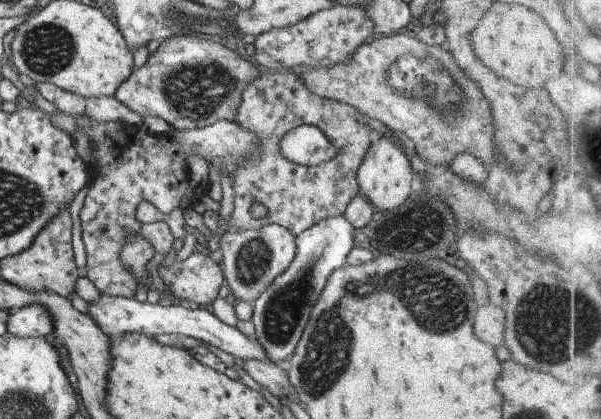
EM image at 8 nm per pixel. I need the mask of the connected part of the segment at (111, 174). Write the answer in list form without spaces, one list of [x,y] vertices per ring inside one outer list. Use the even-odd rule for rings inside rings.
[[[56,109],[49,116],[50,124],[70,135],[76,130],[84,132],[90,146],[90,160],[96,166],[92,182],[80,208],[80,237],[83,242],[86,263],[84,274],[96,287],[100,295],[109,297],[134,298],[137,282],[132,279],[132,271],[119,259],[119,252],[126,243],[128,234],[138,234],[152,245],[154,252],[166,255],[174,238],[164,221],[141,223],[134,217],[134,210],[140,202],[150,202],[158,212],[168,214],[180,206],[180,200],[195,198],[202,189],[190,188],[186,158],[196,154],[207,164],[214,164],[218,170],[226,166],[226,172],[234,170],[242,156],[254,156],[259,152],[258,138],[249,130],[236,126],[233,122],[218,120],[204,128],[184,129],[176,134],[167,132],[154,136],[142,125],[121,122],[100,124],[88,120],[88,116],[70,116]]]

